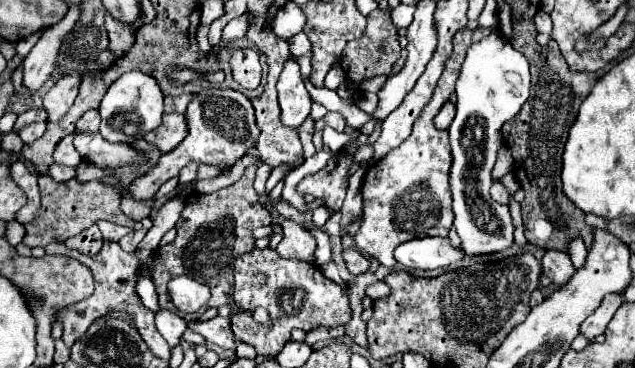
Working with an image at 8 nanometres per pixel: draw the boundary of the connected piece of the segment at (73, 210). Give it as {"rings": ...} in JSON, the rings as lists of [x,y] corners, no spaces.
{"rings":[[[48,174],[38,176],[38,186],[42,194],[42,208],[36,220],[26,224],[26,236],[24,236],[24,244],[30,248],[34,246],[44,248],[50,242],[64,242],[90,228],[96,220],[112,220],[114,224],[128,228],[134,226],[134,222],[124,218],[120,210],[120,192],[116,186],[104,186],[98,180],[76,182],[76,178],[66,182],[54,182]]]}

